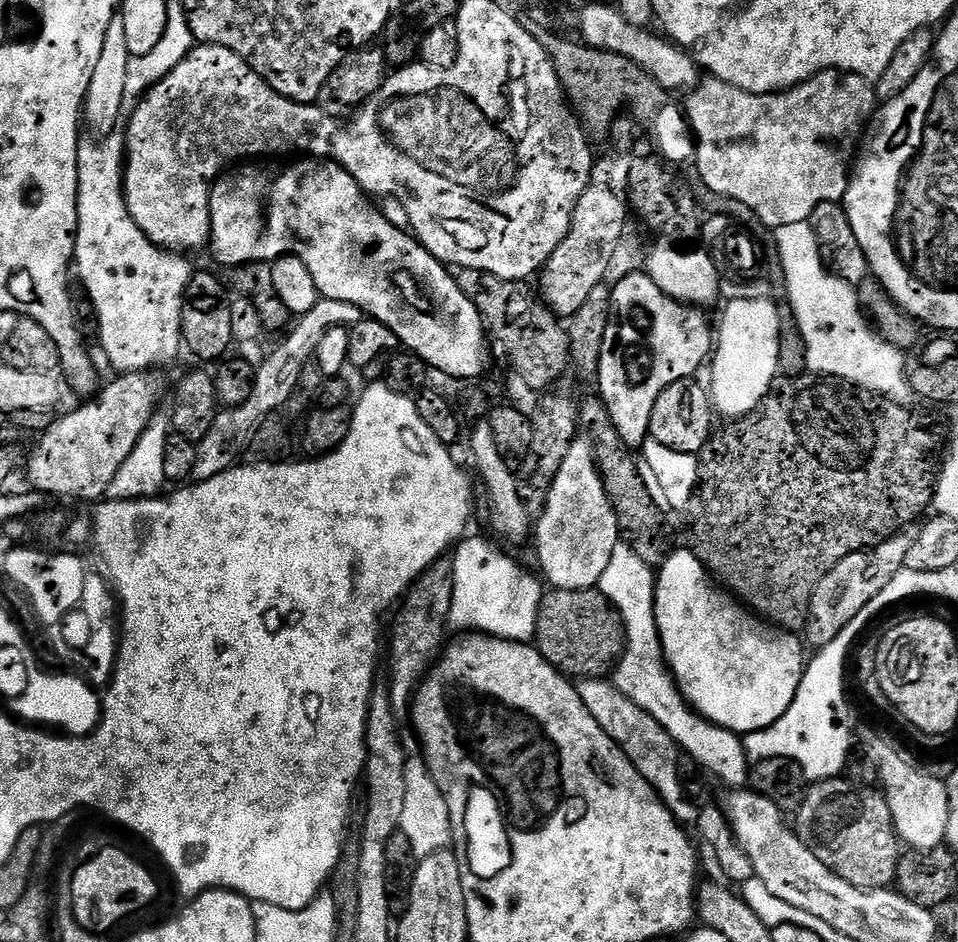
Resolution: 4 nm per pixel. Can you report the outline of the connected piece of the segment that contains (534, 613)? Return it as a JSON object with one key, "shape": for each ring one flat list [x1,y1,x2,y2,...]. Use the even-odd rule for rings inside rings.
{"shape":[[484,538,467,542,466,558,466,570,456,570,454,574,449,629,458,634,485,634,531,643,536,637,541,604,546,595,541,579,522,572]]}

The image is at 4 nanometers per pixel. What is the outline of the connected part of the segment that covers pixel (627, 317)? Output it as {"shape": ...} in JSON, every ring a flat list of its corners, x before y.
{"shape":[[640,270,640,272,632,272,629,276,624,276,616,284,616,289,613,287,610,292,610,302,613,306,613,317,609,319,606,334,603,340,603,350,600,355,600,364,596,371,596,378,600,386,599,395,604,401,604,409,610,414,610,418,614,422,614,426,618,430,618,434,622,438,622,442,630,449,636,450,643,445,644,441,649,439,650,433,648,427,650,426,650,414,654,414,654,402,658,402,658,394,662,394,662,390,666,390,666,386,670,386,679,380,687,380,697,375,696,371,700,367,705,367,706,361,713,355,714,352,714,328,708,325,708,320,701,309,691,304,681,304,679,300,670,298,659,286,648,277,647,271]]}

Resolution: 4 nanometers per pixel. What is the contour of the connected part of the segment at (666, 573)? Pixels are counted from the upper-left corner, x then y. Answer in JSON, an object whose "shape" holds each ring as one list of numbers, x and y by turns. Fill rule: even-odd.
{"shape":[[683,547,669,552,655,577,657,626,664,646,664,657,676,684,688,704,711,724,737,734,769,728,780,722,790,702,794,702,794,694,798,694,806,667,805,645,797,633,765,622,743,603,733,599,723,587,718,586,691,547]]}

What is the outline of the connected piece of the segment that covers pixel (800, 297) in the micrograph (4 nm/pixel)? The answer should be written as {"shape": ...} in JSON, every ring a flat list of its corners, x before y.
{"shape":[[804,221,782,226,775,229,773,236,778,242,783,272,787,278,788,295,786,298,791,302,800,333,803,341,806,342,809,371,815,375,837,376,850,384,856,384,859,388,866,388,869,392,885,396,887,400,907,401,907,396,911,397,913,391,908,384,905,353,890,346,890,342,882,339,879,333,872,328,860,308,855,287,828,271,827,265,821,258,820,247,811,223]]}

